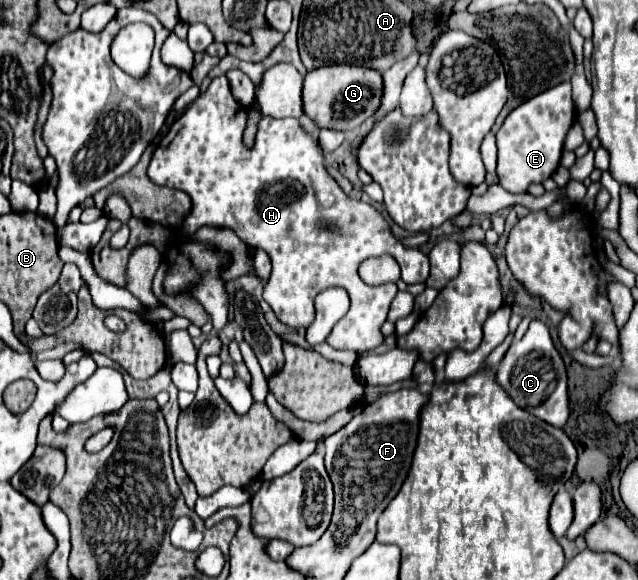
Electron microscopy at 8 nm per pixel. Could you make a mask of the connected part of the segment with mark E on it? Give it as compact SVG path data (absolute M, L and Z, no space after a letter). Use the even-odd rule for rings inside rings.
M562 82L526 100L516 110L512 110L496 134L496 142L498 142L496 172L500 176L500 186L504 186L508 192L518 194L518 192L526 192L526 188L534 182L548 180L560 166L564 136L574 120L576 120L576 110L568 82Z

